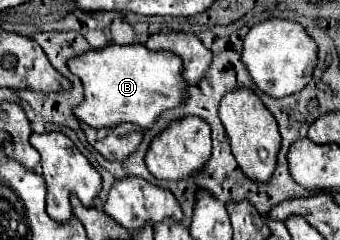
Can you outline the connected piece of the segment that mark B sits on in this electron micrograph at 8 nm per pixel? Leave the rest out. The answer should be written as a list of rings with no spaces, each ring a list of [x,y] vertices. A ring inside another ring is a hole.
[[[107,45],[103,49],[91,49],[87,53],[81,53],[79,57],[67,61],[67,67],[73,75],[77,75],[83,83],[83,103],[79,103],[73,113],[79,121],[87,123],[89,127],[101,129],[101,127],[115,127],[119,123],[133,123],[141,129],[149,129],[155,119],[167,111],[183,103],[183,87],[187,85],[181,75],[181,61],[175,57],[175,53],[167,51],[149,51],[145,45]]]

